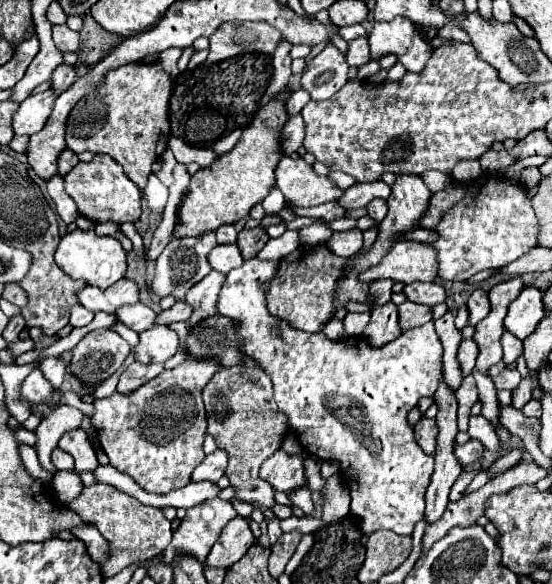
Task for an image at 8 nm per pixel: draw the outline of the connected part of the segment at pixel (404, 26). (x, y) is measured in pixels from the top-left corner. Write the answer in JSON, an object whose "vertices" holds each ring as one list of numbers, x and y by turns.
{"vertices":[[403,16,391,22,377,22,369,34,369,46,373,60,393,52,409,72,421,72,433,52,427,34]]}

